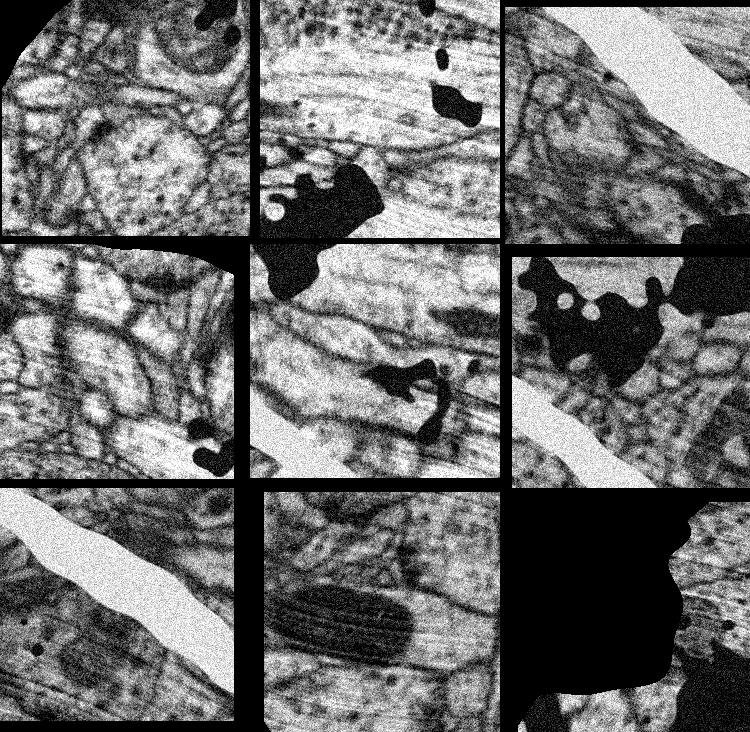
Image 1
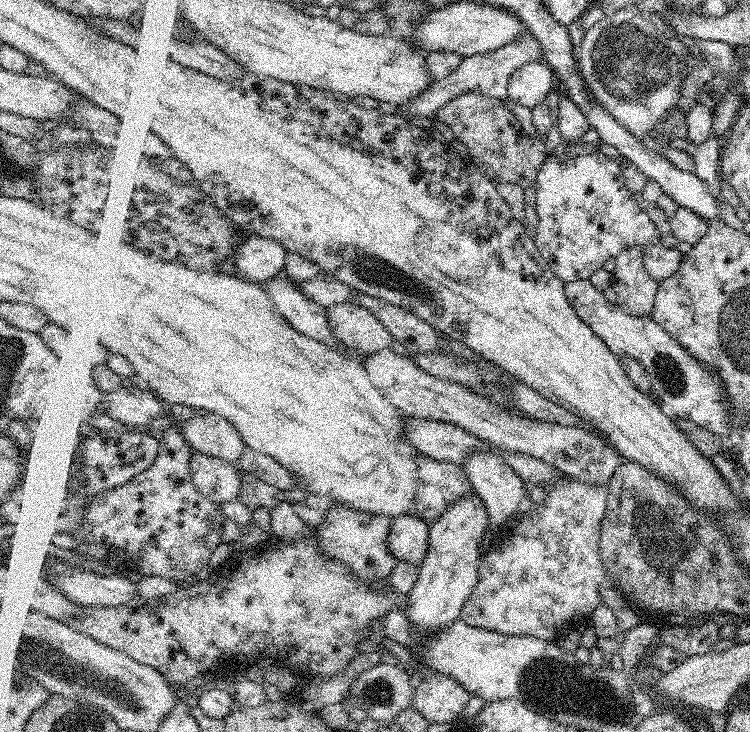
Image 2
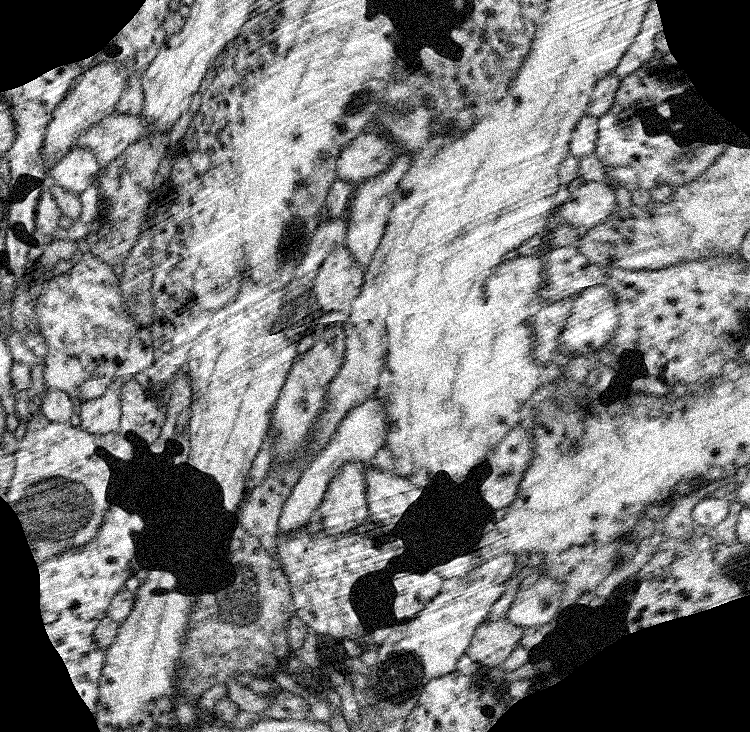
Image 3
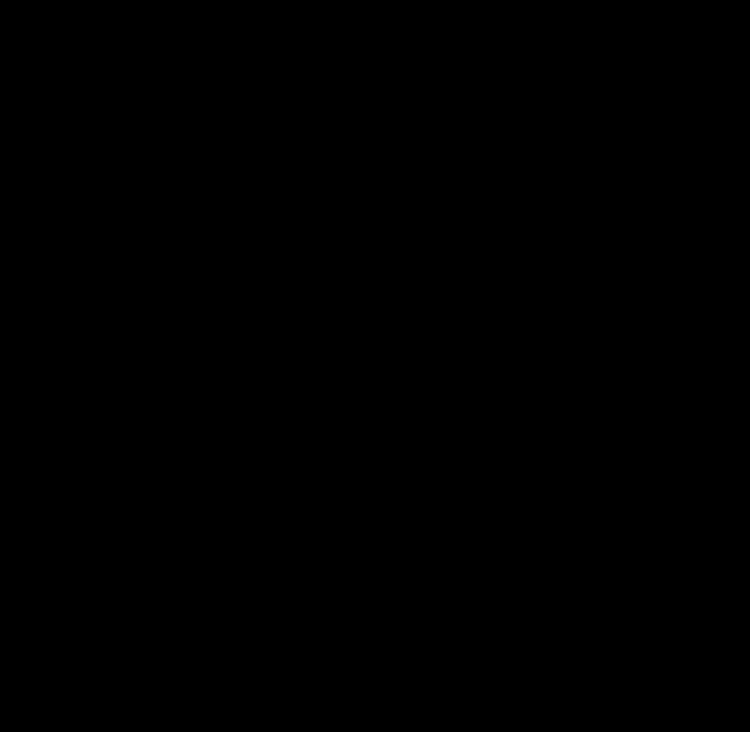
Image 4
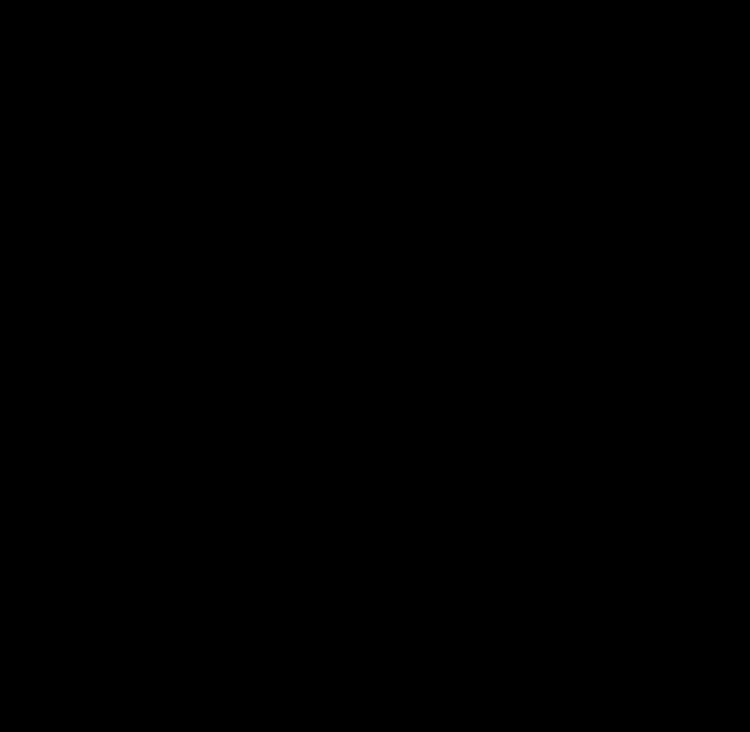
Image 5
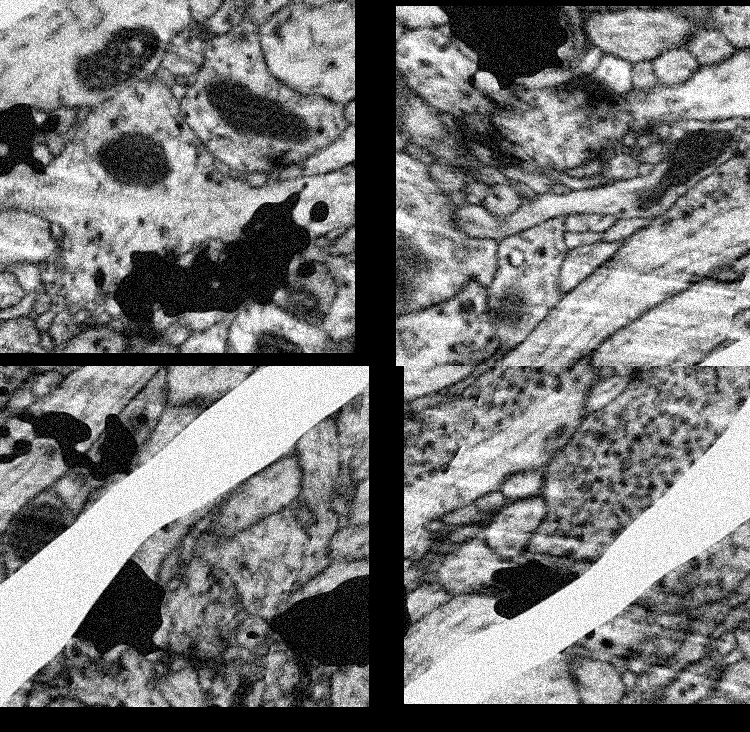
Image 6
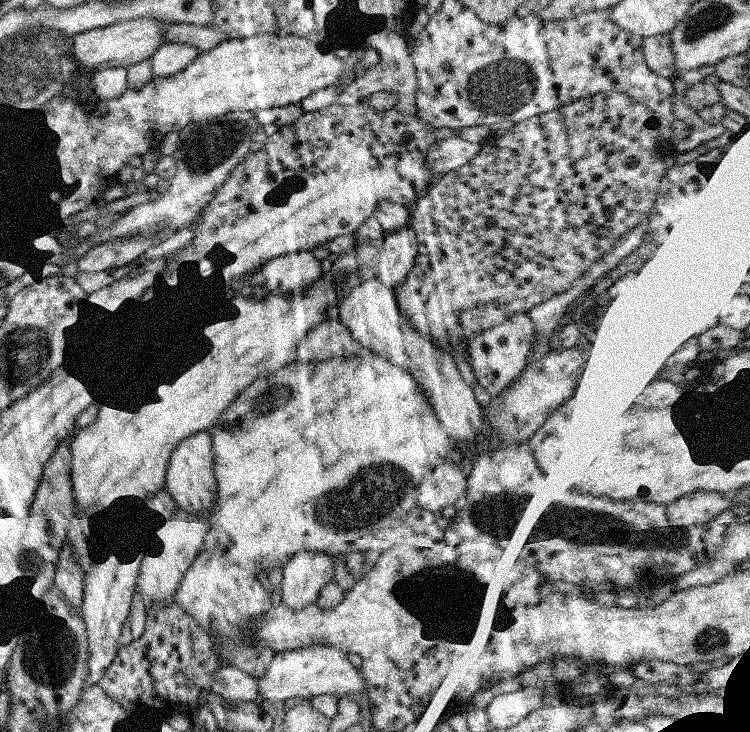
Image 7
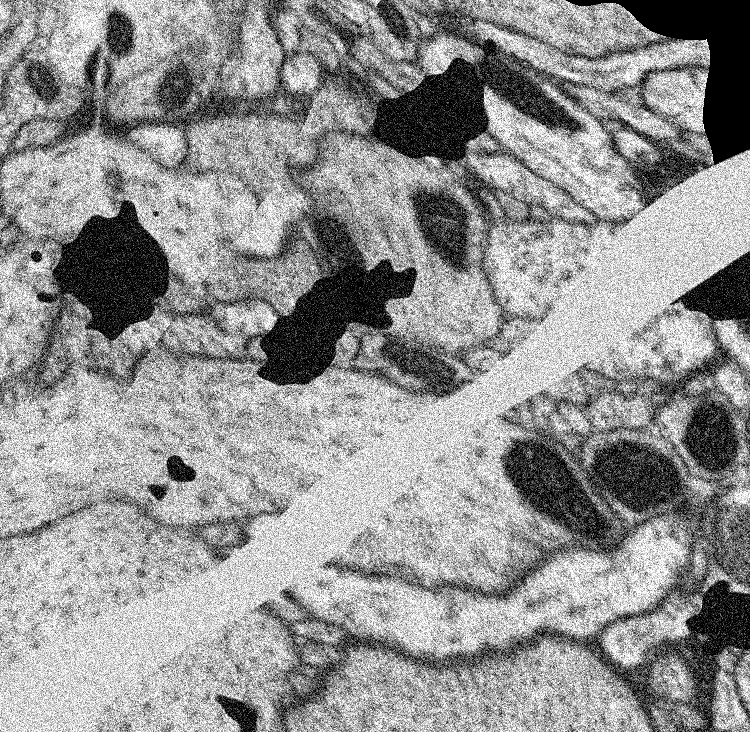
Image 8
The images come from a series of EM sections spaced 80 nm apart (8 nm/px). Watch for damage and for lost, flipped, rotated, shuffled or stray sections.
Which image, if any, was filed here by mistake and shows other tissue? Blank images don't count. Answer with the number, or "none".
8

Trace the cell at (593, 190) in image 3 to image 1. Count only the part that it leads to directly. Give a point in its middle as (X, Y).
(640, 381)

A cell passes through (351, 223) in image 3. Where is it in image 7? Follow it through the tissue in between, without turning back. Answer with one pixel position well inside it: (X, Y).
(399, 251)

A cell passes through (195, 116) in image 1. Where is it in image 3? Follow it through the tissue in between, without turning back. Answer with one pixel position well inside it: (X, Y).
(48, 215)

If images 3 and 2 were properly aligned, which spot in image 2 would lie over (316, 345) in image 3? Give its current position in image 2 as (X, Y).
(443, 348)

